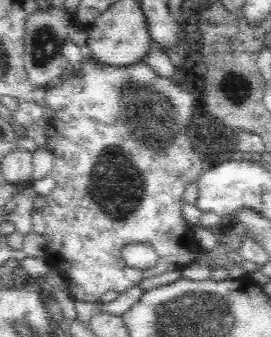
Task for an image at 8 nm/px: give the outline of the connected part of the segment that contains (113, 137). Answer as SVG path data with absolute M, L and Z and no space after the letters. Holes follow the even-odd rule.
M87 57L84 64L82 75L78 76L78 79L65 75L60 85L47 87L46 90L45 103L47 108L42 108L44 109L43 118L49 125L46 131L46 145L51 155L53 155L52 170L49 173L55 180L55 189L49 195L44 196L47 207L41 210L46 222L45 230L42 233L45 238L45 258L51 268L60 270L60 273L66 278L68 287L72 289L75 299L90 302L100 301L104 293L109 291L115 291L118 294L126 292L128 289L137 286L139 281L143 281L143 279L149 279L149 277L155 277L155 275L161 275L165 271L173 271L173 269L181 270L192 261L200 258L204 251L196 246L191 232L192 227L182 215L185 188L189 184L196 183L199 176L205 171L203 160L199 157L186 135L186 130L195 111L195 95L188 93L183 85L171 81L171 78L165 79L155 75L155 71L147 64L143 64L143 61L129 66L107 66L91 62L89 57ZM138 243L153 246L157 254L157 263L151 269L129 267L122 258L120 251L126 245Z

